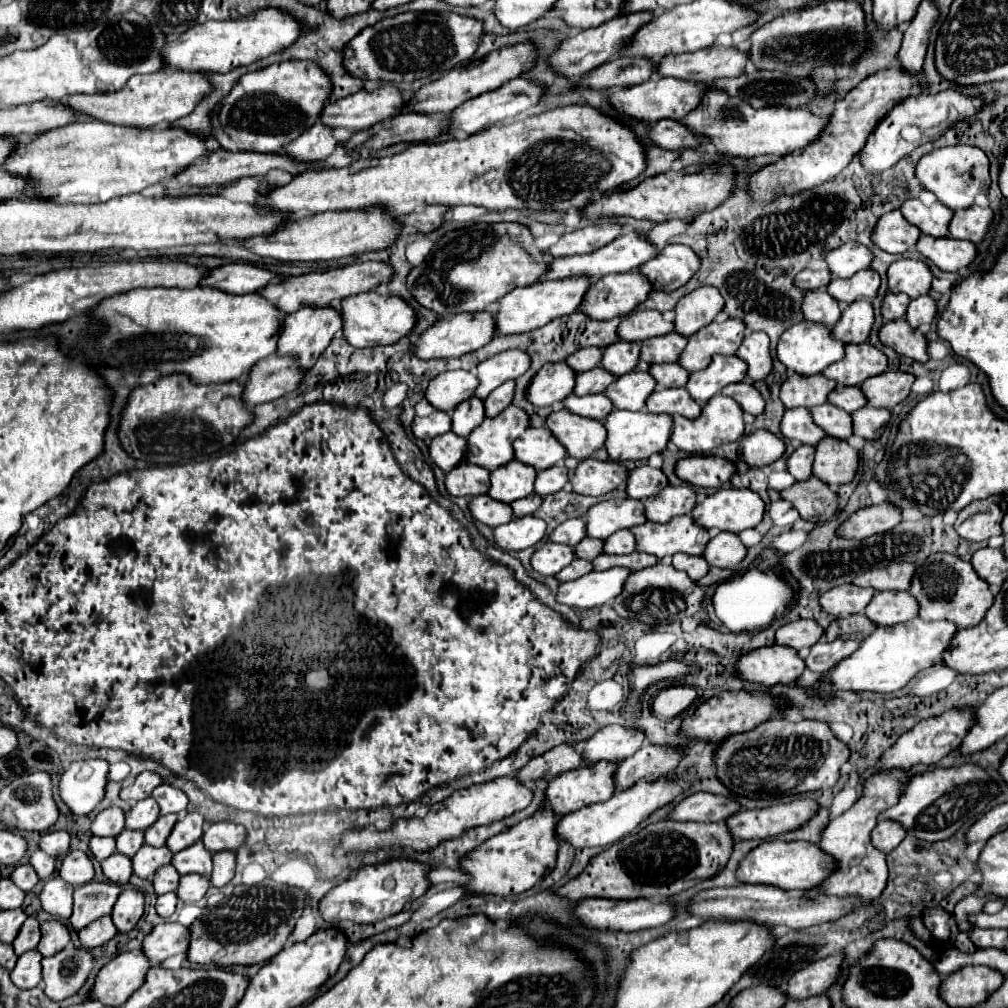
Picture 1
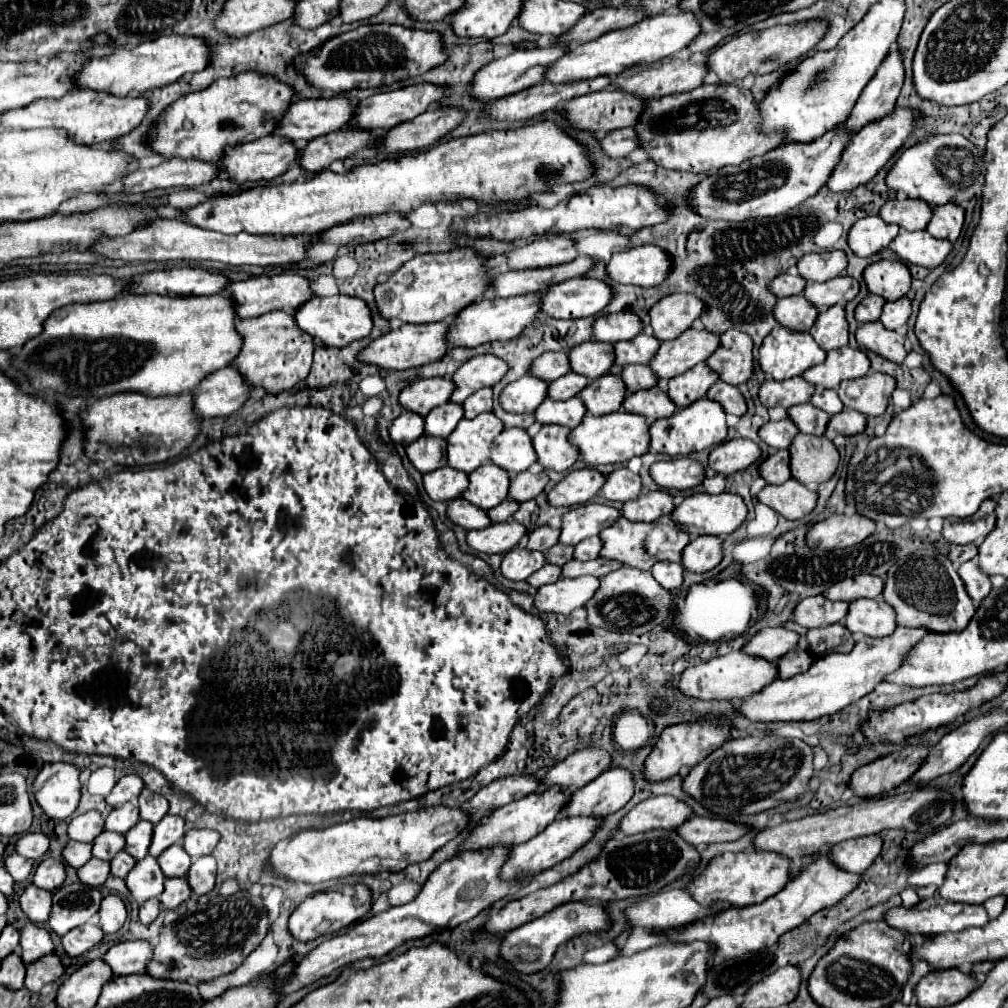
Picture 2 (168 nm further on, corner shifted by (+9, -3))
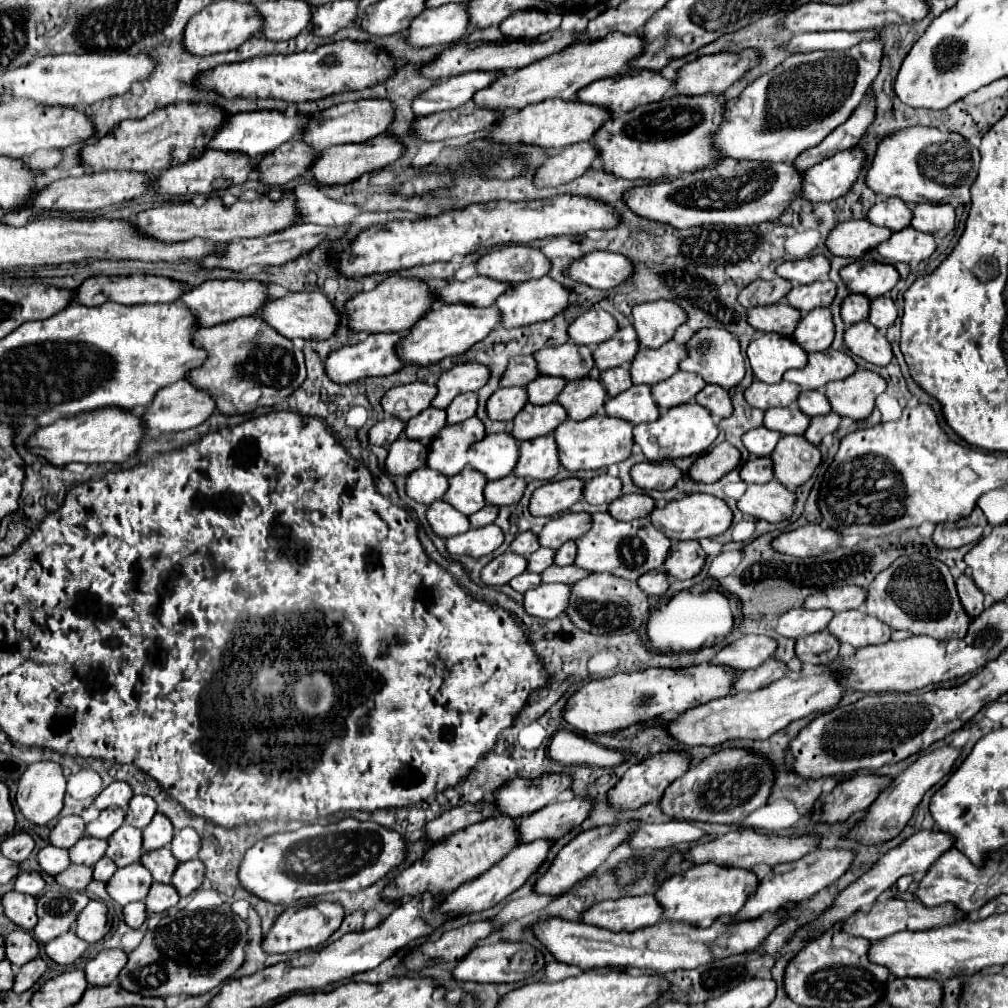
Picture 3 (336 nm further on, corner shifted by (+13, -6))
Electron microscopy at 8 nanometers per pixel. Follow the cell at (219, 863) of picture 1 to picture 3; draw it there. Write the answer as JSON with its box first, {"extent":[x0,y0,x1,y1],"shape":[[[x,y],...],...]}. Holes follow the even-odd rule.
{"extent":[171,859,205,897],"shape":[[[191,859],[191,861],[177,865],[177,871],[173,873],[171,883],[177,889],[177,893],[181,897],[185,897],[185,895],[193,893],[203,883],[203,877],[205,877],[203,863],[199,859]]]}

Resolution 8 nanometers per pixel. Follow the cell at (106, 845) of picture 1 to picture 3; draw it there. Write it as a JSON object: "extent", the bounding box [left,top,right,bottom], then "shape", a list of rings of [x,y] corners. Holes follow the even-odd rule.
{"extent":[37,845,71,875],"shape":[[[53,845],[39,849],[37,863],[39,863],[39,869],[43,873],[49,873],[49,875],[57,875],[71,865],[69,853],[65,849],[59,849],[59,847],[53,847]]]}

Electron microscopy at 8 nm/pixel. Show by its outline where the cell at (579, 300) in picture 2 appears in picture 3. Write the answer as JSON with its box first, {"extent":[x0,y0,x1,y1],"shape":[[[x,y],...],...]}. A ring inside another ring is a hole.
{"extent":[495,277,569,329],"shape":[[[541,277],[541,279],[529,279],[525,283],[515,285],[513,289],[505,291],[501,297],[497,297],[495,305],[501,311],[501,325],[505,329],[511,327],[521,327],[521,325],[531,325],[537,321],[547,321],[565,307],[569,307],[569,289],[565,289],[561,283],[553,281],[551,277]]]}

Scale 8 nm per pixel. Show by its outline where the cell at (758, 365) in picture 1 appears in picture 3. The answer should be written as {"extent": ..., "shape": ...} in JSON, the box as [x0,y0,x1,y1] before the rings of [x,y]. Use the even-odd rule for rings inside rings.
{"extent":[679,329,745,389],"shape":[[[701,329],[697,331],[687,343],[687,357],[681,361],[679,369],[681,371],[689,371],[689,373],[697,373],[705,379],[705,383],[717,383],[723,389],[731,389],[735,387],[743,375],[745,375],[745,361],[739,349],[739,341],[735,335],[731,335],[725,329]]]}

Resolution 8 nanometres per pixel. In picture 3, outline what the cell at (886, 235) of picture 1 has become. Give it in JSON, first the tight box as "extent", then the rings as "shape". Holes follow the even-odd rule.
{"extent":[825,219,891,259],"shape":[[[853,219],[837,223],[835,229],[831,229],[825,245],[833,255],[859,259],[863,253],[889,239],[889,235],[891,231],[887,227],[877,227],[867,219]]]}

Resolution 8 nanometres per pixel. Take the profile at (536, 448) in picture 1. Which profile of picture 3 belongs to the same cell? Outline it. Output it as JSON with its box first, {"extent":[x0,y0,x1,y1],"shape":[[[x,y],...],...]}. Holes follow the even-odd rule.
{"extent":[467,433,519,481],"shape":[[[491,433],[491,435],[485,435],[485,439],[477,441],[467,451],[467,463],[469,467],[483,473],[489,481],[493,481],[513,473],[517,455],[519,455],[519,447],[513,435]]]}

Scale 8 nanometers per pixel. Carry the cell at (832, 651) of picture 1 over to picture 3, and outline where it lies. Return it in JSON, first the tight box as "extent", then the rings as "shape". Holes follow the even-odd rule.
{"extent":[731,661,785,693],"shape":[[[773,661],[771,665],[761,665],[757,669],[753,669],[753,671],[743,671],[739,675],[735,675],[731,693],[757,691],[761,687],[767,687],[769,683],[781,679],[783,671],[785,671],[785,665],[781,661]]]}

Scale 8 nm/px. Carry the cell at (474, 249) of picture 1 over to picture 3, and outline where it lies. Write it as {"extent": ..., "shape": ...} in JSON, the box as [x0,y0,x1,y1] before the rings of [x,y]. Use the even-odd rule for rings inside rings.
{"extent":[345,275,433,333],"shape":[[[389,275],[375,289],[361,291],[345,303],[345,313],[347,313],[347,319],[349,319],[347,327],[353,333],[361,333],[361,331],[363,333],[405,333],[413,327],[413,323],[417,323],[421,319],[421,315],[427,313],[431,303],[433,303],[433,293],[429,291],[429,287],[423,281],[419,281],[419,279],[401,279],[399,275]]]}

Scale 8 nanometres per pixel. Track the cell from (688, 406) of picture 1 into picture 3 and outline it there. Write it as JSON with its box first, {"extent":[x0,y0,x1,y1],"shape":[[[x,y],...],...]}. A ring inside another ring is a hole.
{"extent":[603,385,659,425],"shape":[[[633,385],[625,393],[617,397],[609,397],[603,407],[609,417],[625,419],[633,425],[647,423],[659,417],[659,407],[653,401],[651,389],[647,385]]]}

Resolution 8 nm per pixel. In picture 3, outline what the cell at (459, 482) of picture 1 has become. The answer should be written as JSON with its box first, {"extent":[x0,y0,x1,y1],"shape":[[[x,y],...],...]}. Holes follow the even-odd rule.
{"extent":[405,467,449,505],"shape":[[[421,467],[413,473],[407,475],[405,479],[405,493],[423,505],[429,505],[437,499],[441,499],[447,491],[449,483],[445,475],[439,475],[437,471],[429,469],[429,467]]]}

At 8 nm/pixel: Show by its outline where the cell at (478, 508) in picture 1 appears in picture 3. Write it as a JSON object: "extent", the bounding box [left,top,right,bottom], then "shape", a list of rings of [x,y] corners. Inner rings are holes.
{"extent":[427,501,469,539],"shape":[[[435,501],[427,507],[427,521],[435,535],[443,539],[461,535],[469,529],[469,519],[445,501]]]}

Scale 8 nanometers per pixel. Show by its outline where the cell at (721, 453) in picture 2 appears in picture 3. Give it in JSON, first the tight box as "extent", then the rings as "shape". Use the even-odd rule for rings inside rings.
{"extent":[689,441,741,483],"shape":[[[723,441],[721,445],[713,447],[711,451],[703,453],[695,459],[695,463],[689,469],[689,477],[695,483],[715,483],[725,473],[735,469],[739,465],[739,461],[741,461],[739,451],[733,445]]]}

